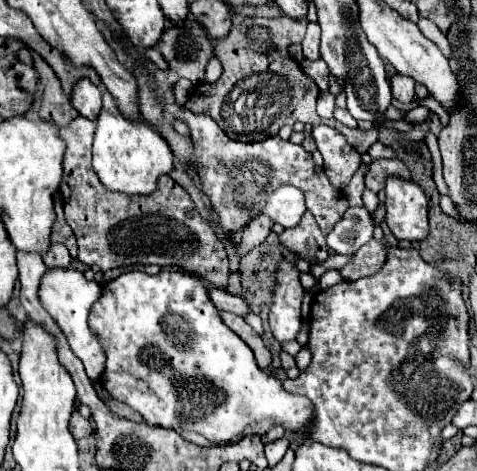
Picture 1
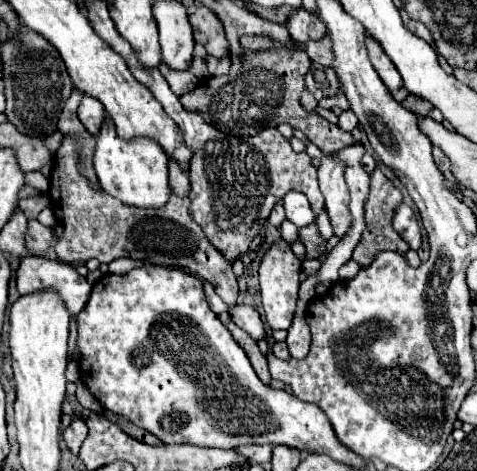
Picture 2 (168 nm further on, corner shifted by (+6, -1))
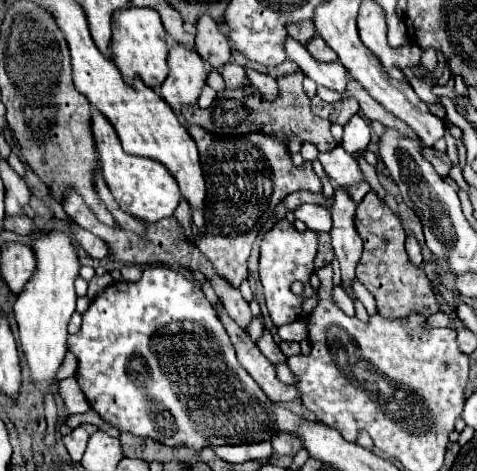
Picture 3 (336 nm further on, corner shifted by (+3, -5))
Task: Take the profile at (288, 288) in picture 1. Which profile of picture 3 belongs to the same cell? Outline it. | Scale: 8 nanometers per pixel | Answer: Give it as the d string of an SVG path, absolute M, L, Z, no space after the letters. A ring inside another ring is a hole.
M286 219L278 221L264 235L262 245L260 245L260 281L262 281L262 287L264 287L264 297L266 297L268 313L270 313L272 323L276 327L282 327L286 323L296 321L298 315L300 315L300 303L302 303L302 299L308 297L308 295L312 295L314 289L310 287L308 279L314 273L316 249L318 249L316 233L314 231L298 233L294 229L294 225L290 225ZM294 281L302 281L306 285L306 293L304 295L294 295L290 291L290 285Z

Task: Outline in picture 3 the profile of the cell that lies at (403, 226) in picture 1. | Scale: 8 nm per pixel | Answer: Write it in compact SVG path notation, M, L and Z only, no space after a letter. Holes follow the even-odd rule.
M408 233L408 235L406 235L406 251L408 251L410 261L418 267L418 265L422 263L422 249L420 249L420 243L418 243L418 239L414 237L414 233Z

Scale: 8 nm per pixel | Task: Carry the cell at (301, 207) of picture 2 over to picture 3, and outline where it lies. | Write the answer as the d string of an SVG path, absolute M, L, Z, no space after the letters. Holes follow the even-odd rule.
M304 203L300 205L298 209L294 209L294 215L296 219L300 219L308 229L312 231L330 231L332 227L332 219L328 215L328 207L322 207L322 205L310 205L310 203Z

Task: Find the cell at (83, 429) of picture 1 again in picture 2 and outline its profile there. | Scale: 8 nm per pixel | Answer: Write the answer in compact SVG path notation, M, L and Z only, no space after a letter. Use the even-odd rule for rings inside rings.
M79 417L73 419L73 423L63 431L63 441L67 443L67 447L69 447L69 451L71 451L73 455L79 453L81 443L85 441L85 437L87 437L87 425L85 425L85 421L79 419Z

